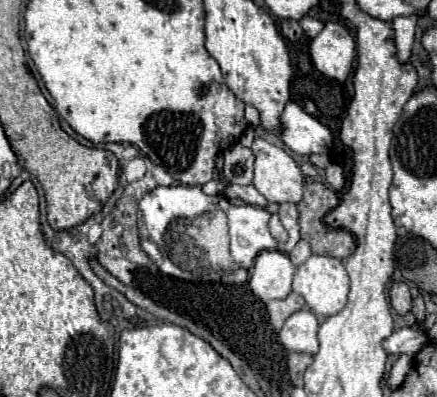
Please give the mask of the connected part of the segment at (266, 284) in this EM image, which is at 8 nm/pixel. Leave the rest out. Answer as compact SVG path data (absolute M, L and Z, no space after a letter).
M264 250L256 256L250 268L250 288L256 298L270 302L276 298L286 298L290 292L294 264L290 258L278 250Z

